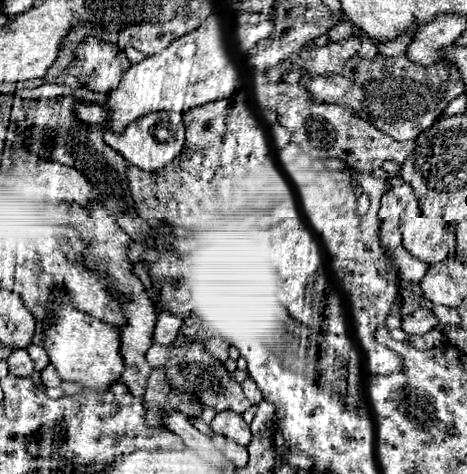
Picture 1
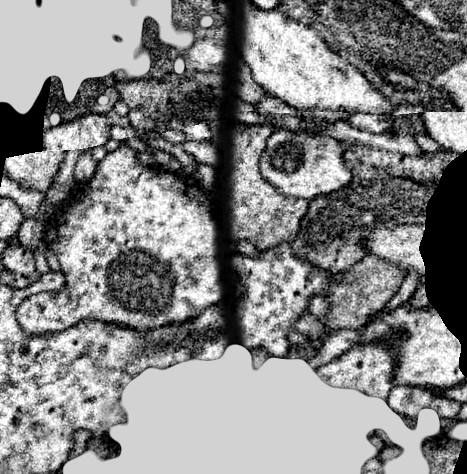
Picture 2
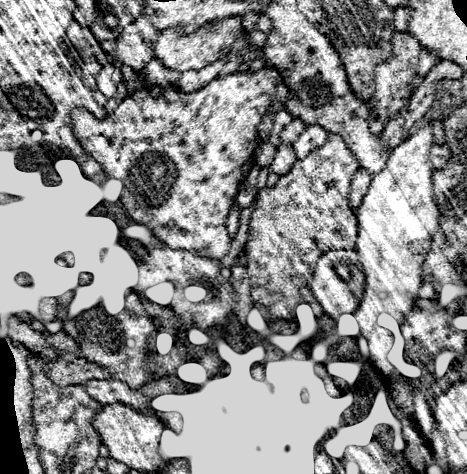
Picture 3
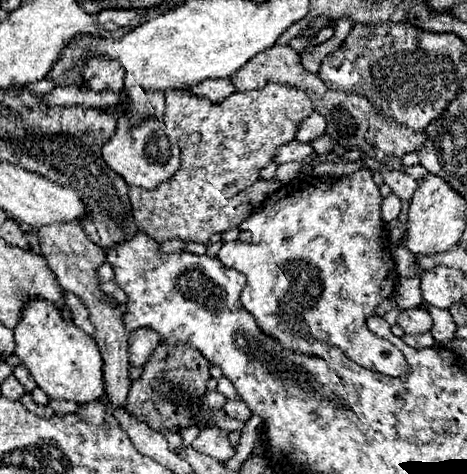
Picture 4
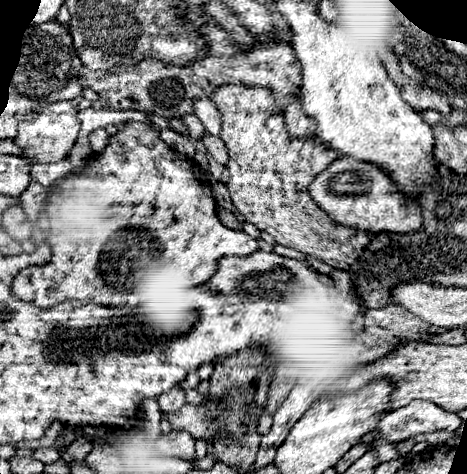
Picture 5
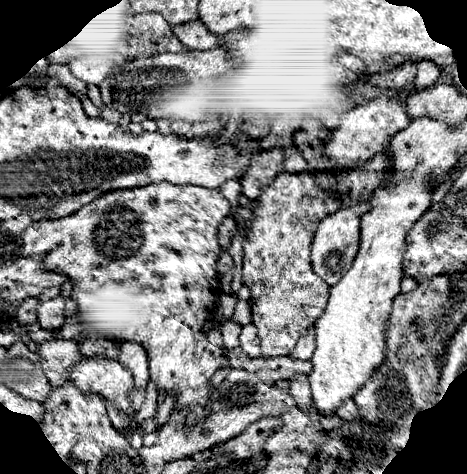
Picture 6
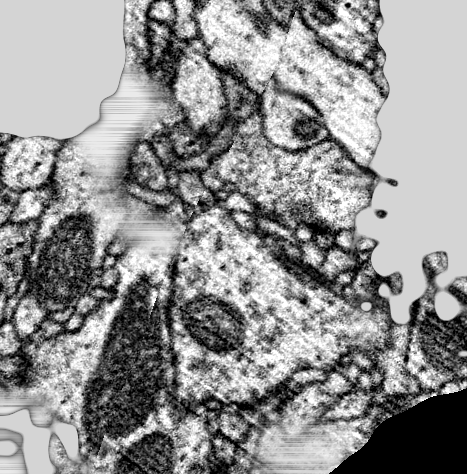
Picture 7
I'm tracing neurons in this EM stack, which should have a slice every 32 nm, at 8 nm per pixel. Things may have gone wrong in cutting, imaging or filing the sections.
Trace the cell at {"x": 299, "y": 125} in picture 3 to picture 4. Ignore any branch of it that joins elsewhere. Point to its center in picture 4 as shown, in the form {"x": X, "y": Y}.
{"x": 325, "y": 145}

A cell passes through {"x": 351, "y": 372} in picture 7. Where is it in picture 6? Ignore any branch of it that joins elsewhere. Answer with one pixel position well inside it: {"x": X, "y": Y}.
{"x": 148, "y": 409}

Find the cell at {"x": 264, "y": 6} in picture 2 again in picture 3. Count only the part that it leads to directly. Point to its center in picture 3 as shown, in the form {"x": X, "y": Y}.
{"x": 439, "y": 155}

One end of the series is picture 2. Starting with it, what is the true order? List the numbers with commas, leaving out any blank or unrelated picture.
2, 4, 5, 1, 3, 6, 7

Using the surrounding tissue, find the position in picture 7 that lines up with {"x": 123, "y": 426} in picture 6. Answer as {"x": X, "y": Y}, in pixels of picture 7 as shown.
{"x": 357, "y": 404}

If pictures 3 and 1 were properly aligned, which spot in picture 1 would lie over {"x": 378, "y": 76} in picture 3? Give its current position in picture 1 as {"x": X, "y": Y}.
{"x": 334, "y": 74}

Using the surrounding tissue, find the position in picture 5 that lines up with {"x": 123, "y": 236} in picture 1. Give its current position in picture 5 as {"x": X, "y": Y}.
{"x": 369, "y": 314}

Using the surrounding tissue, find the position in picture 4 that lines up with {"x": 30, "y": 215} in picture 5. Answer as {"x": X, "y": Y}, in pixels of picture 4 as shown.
{"x": 403, "y": 309}

